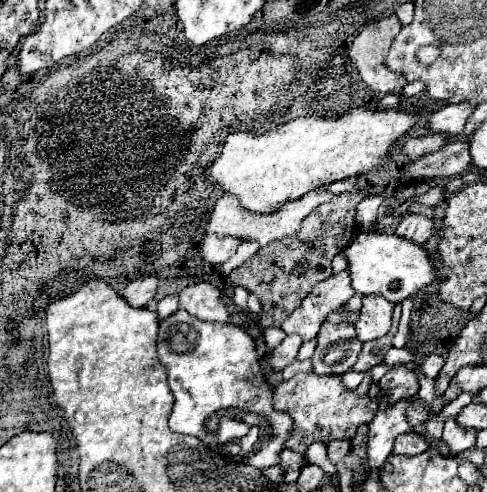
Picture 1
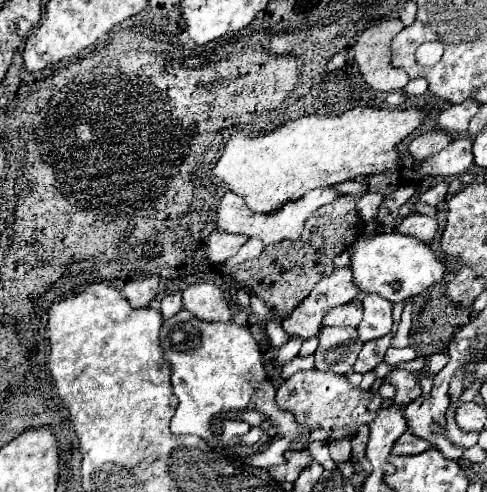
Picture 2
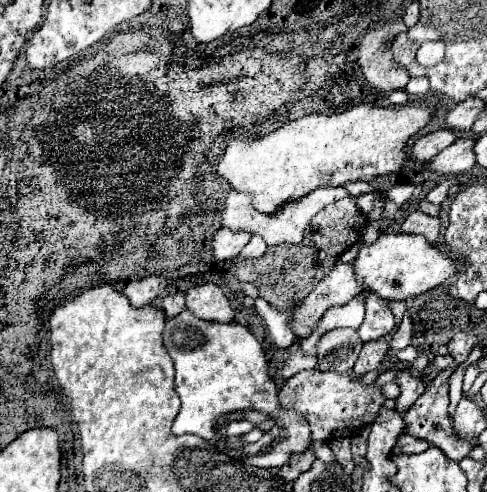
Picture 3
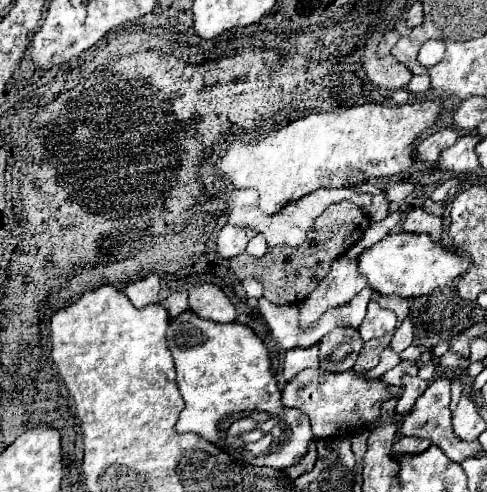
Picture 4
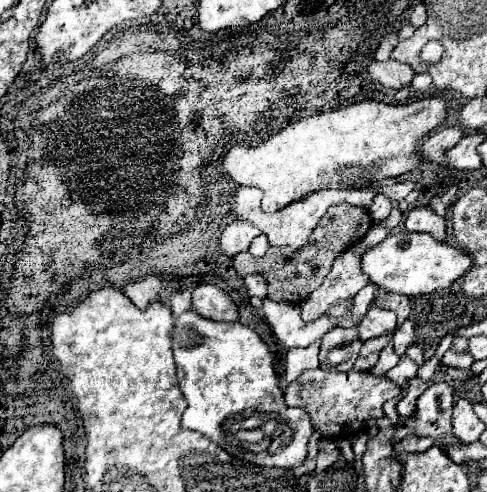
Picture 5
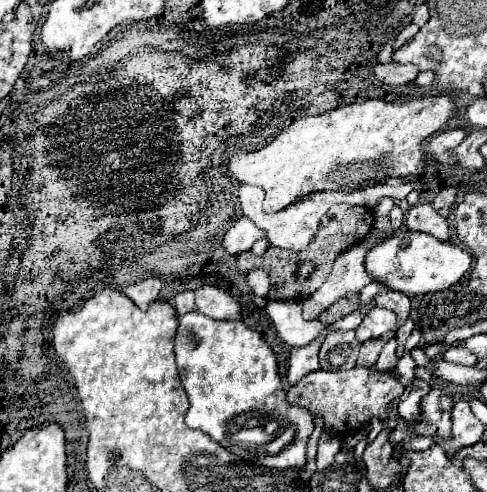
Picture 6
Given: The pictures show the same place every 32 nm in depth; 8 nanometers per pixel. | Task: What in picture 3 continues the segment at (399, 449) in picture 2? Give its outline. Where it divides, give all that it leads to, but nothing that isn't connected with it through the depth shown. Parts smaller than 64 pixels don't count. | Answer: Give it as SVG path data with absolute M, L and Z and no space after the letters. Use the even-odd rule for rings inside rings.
M402 434L396 442L396 446L392 448L394 454L420 454L424 450L430 448L430 442L426 440L420 440L420 438L414 438L410 434Z

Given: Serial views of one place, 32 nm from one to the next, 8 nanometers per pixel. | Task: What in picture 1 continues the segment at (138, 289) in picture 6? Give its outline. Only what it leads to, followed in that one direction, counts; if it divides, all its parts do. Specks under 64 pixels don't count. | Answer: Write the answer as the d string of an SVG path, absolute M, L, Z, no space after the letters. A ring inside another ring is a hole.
M154 276L138 278L138 280L132 280L132 282L122 290L122 296L124 296L124 300L126 300L130 306L142 308L142 306L146 306L148 300L154 298L156 286L158 286L158 278L154 278Z

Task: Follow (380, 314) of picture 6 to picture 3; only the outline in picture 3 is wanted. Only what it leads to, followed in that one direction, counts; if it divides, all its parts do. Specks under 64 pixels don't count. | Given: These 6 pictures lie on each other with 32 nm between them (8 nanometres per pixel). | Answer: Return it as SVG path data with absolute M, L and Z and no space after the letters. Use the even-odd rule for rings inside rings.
M372 294L366 298L366 316L362 326L358 328L358 334L362 342L376 340L378 336L386 336L394 328L394 316L388 308L388 302L380 296Z

